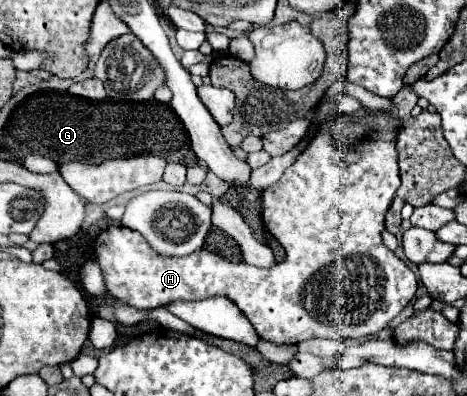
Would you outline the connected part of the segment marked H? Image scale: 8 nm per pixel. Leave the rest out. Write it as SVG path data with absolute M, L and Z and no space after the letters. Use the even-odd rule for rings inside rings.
M362 108L362 110L358 110L350 115L338 113L336 116L328 118L328 120L322 124L320 132L314 136L314 140L308 144L308 148L306 148L306 150L298 156L298 160L282 174L282 178L280 178L276 184L272 184L270 188L264 190L264 194L262 194L262 200L264 200L262 218L264 218L264 224L266 224L266 228L270 230L270 234L272 234L272 236L282 244L282 248L286 250L286 260L284 260L284 262L274 264L272 268L264 270L264 268L254 268L254 266L250 266L250 264L246 264L246 262L238 262L238 264L228 262L228 260L220 258L218 254L214 254L214 252L210 252L210 250L204 250L204 248L202 248L202 250L196 250L196 252L192 252L192 254L188 254L188 256L162 256L162 254L154 252L154 250L150 248L150 244L148 244L144 238L140 238L140 234L138 234L136 230L130 230L130 228L126 228L126 226L110 226L110 228L106 228L104 232L100 232L100 234L96 236L96 240L94 240L94 258L96 258L96 262L98 262L100 270L102 270L104 284L106 284L106 292L108 292L112 298L116 298L116 300L120 300L120 302L124 302L124 304L128 304L128 306L134 306L134 308L138 308L138 310L160 308L160 306L166 306L166 304L176 302L176 300L204 300L204 298L212 298L212 296L226 296L226 298L230 298L234 304L238 304L238 308L244 312L244 316L246 316L246 318L250 320L250 324L254 326L256 334L258 334L262 340L272 342L272 344L298 344L298 342L304 342L304 340L308 340L308 338L340 338L340 340L348 340L348 338L366 338L366 336L376 334L376 332L382 330L394 316L400 314L400 310L414 298L416 286L418 286L414 272L412 272L392 250L388 250L388 248L384 246L382 236L380 236L382 230L384 230L384 216L386 216L386 210L390 208L392 198L394 198L394 194L396 194L396 190L398 190L398 186L400 186L398 162L396 162L396 138L400 131L401 124L398 120L387 116L388 114L382 114L379 111L376 112L369 108ZM340 115L342 115L343 118L344 116L350 118L350 120L357 120L361 118L361 116L372 117L372 120L374 120L372 136L370 136L366 142L358 144L356 148L350 148L350 152L346 152L346 154L338 152L336 146L332 146L332 134L328 134L328 126L332 126L332 122Z

